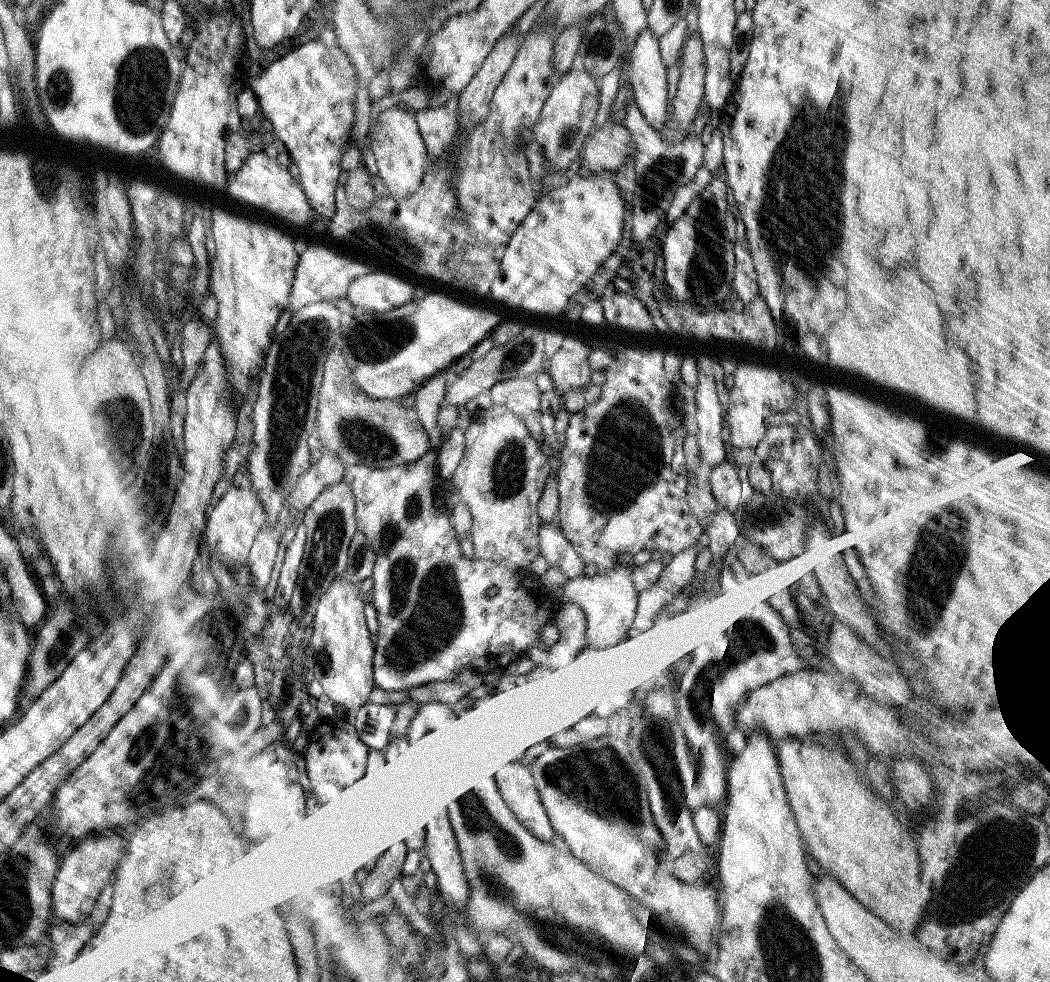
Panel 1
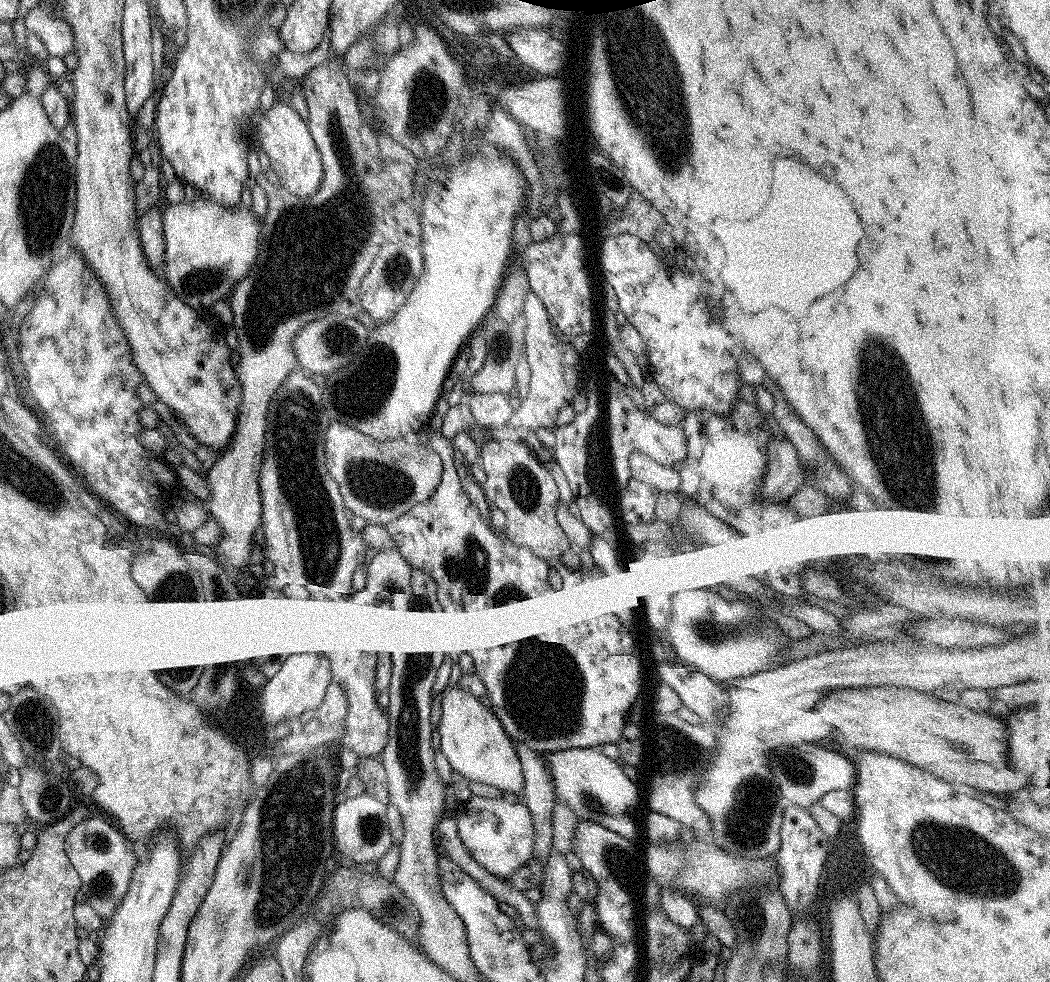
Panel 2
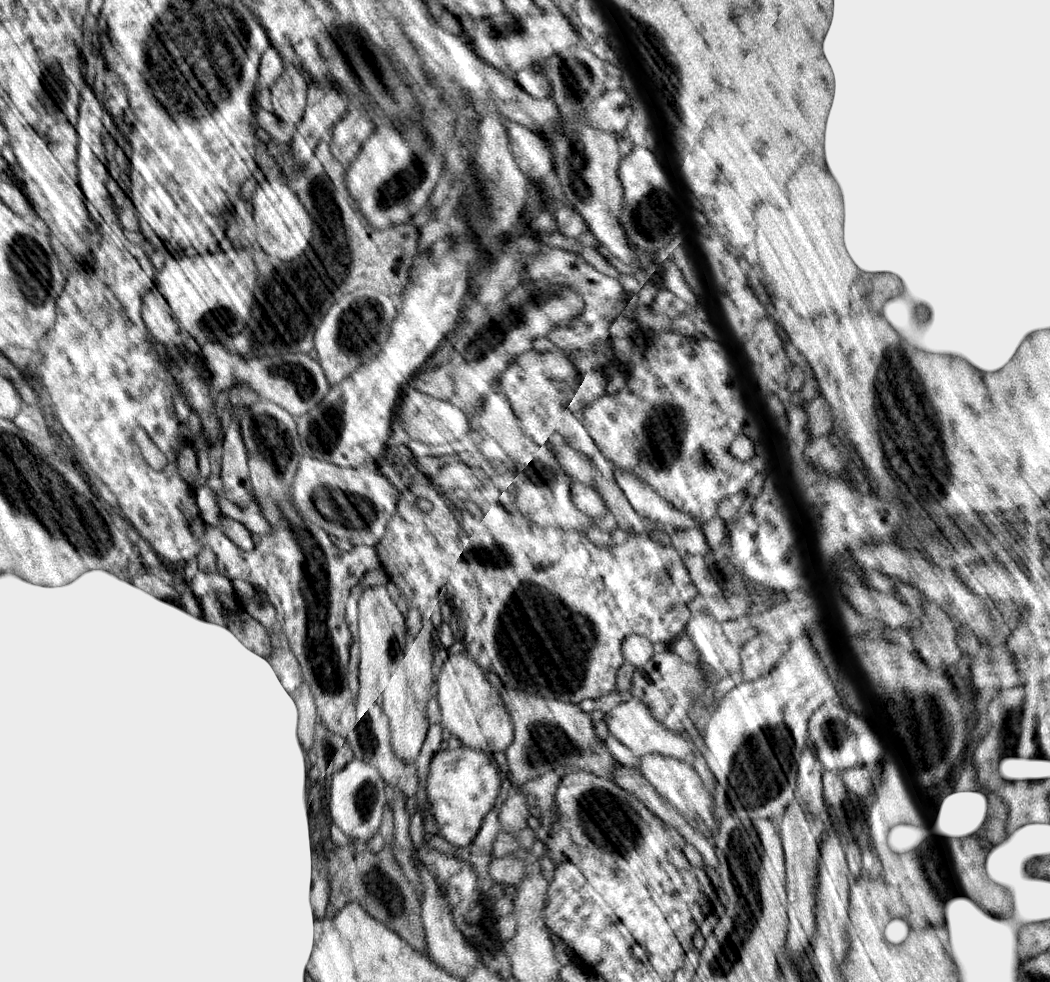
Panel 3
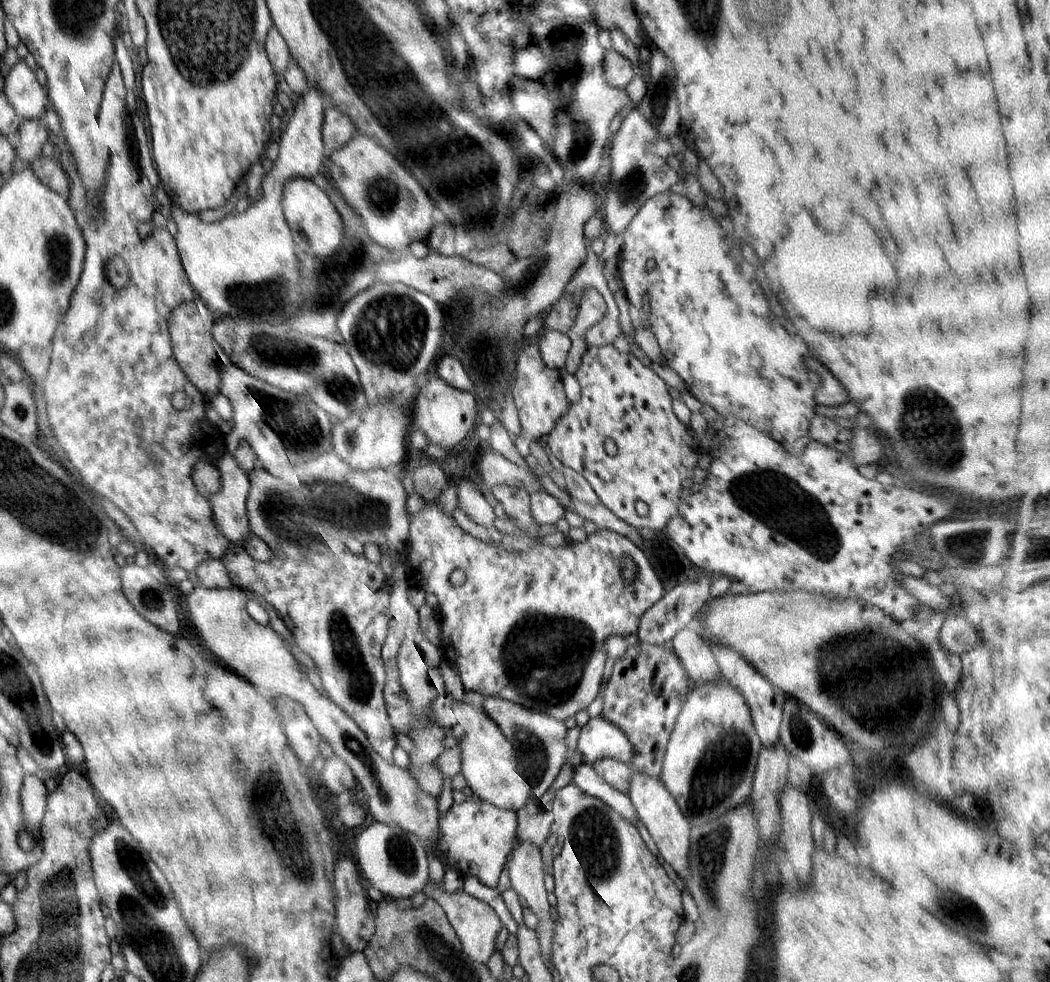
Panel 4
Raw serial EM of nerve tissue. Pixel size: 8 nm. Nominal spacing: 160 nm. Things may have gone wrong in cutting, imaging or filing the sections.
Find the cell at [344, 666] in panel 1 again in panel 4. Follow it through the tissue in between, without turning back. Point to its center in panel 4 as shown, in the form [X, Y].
[494, 773]

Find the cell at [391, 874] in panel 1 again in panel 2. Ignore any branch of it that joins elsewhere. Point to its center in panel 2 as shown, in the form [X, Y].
[540, 796]

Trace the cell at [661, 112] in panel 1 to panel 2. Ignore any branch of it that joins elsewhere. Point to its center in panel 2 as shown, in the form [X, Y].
[542, 51]

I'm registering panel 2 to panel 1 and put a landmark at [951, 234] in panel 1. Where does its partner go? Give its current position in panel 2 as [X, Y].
[800, 115]

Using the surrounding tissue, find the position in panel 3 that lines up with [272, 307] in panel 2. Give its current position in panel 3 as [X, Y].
[250, 348]

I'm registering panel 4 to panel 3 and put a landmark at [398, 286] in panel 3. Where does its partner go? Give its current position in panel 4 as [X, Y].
[426, 276]

